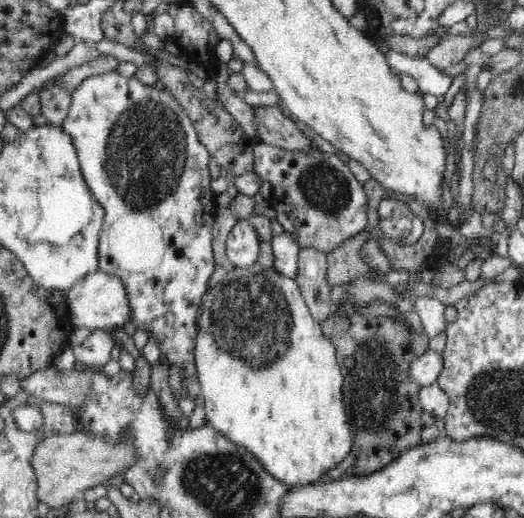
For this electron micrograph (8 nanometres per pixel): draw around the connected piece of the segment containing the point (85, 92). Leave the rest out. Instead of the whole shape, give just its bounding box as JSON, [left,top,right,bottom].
[60,72,218,383]

